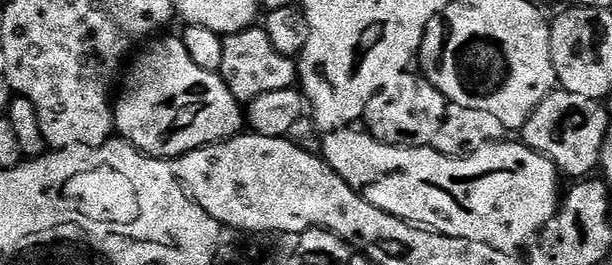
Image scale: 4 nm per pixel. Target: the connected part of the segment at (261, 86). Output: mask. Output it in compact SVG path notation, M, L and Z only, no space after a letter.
M252 26L231 36L225 36L223 45L225 55L218 73L222 76L225 86L229 86L233 98L237 98L240 104L246 106L251 101L261 98L261 94L269 94L273 90L296 87L296 61L277 51L273 42L269 40L266 27Z

